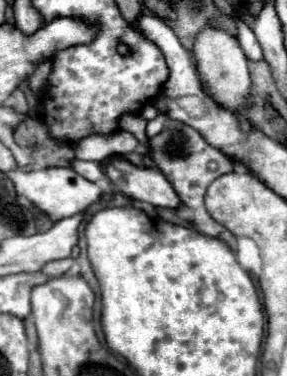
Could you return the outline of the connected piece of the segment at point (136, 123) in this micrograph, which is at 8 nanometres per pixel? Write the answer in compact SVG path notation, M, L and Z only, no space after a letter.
M123 116L123 118L119 120L119 126L121 126L123 130L131 132L131 134L139 140L139 144L145 146L147 152L151 152L149 138L147 138L147 134L145 134L145 126L147 126L147 120L145 120L145 118L141 118L141 116Z

